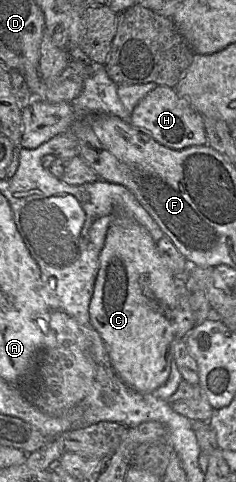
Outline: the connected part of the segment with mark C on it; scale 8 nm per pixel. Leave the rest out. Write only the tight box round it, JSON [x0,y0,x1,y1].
[89,216,176,393]

